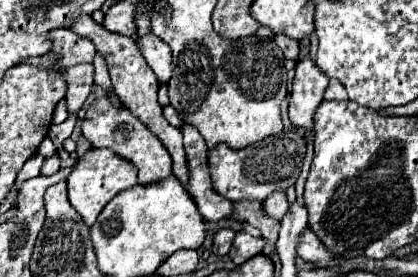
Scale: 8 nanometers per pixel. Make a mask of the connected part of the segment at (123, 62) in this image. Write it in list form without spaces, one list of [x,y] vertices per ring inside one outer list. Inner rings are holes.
[[[81,16],[75,26],[71,28],[73,32],[77,32],[79,36],[89,38],[97,52],[101,52],[107,60],[109,66],[109,74],[111,74],[111,82],[113,82],[113,92],[119,96],[119,100],[135,114],[139,116],[139,120],[153,130],[153,134],[163,142],[163,146],[169,150],[171,158],[173,158],[173,174],[181,180],[181,184],[185,184],[187,180],[187,160],[185,160],[185,150],[183,150],[183,136],[181,130],[173,128],[165,118],[163,118],[163,108],[157,102],[157,90],[159,90],[159,82],[157,76],[153,74],[153,70],[147,66],[145,58],[141,56],[141,52],[137,50],[137,44],[133,38],[129,36],[119,36],[119,34],[109,34],[109,30],[105,30],[103,26],[99,26],[91,16]]]

